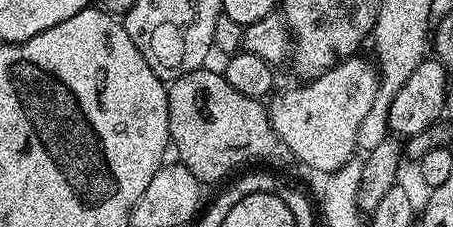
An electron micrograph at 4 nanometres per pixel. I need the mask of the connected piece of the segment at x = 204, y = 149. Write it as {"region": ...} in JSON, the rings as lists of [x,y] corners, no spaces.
{"region":[[[203,69],[179,77],[168,87],[170,142],[178,150],[177,158],[203,184],[222,179],[241,163],[257,159],[274,159],[284,146],[270,124],[267,108],[244,93],[236,93],[228,85],[225,74],[217,75]]]}

